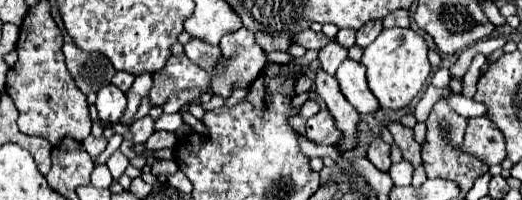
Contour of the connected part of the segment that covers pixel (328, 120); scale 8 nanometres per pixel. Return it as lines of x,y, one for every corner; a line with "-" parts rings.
321,109
315,117
307,121
307,139
315,145
337,145
341,139
341,131
337,129
333,115
327,109

